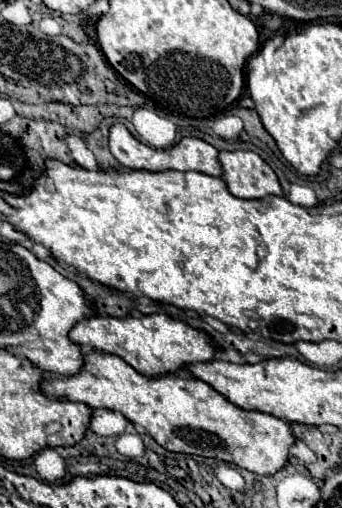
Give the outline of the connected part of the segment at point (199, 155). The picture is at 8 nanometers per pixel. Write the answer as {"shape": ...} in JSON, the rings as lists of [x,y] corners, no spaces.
{"shape":[[[114,123],[110,127],[110,151],[116,157],[116,161],[120,165],[124,165],[126,169],[146,169],[146,171],[168,171],[168,169],[176,169],[176,171],[200,171],[212,177],[220,177],[220,161],[218,161],[218,151],[198,139],[198,137],[182,137],[176,145],[168,147],[168,149],[152,149],[150,145],[138,141],[122,123]]]}

